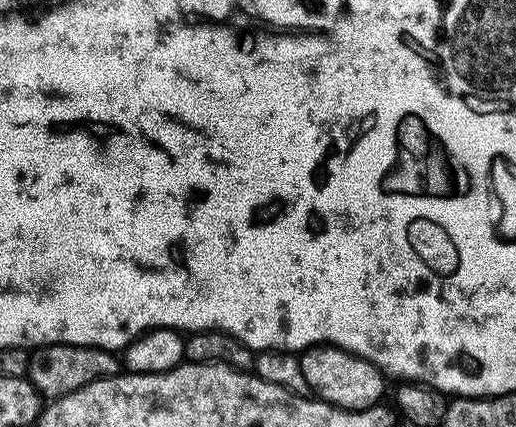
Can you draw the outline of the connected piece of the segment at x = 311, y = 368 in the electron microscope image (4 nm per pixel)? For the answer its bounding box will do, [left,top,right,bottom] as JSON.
[299,344,384,410]

